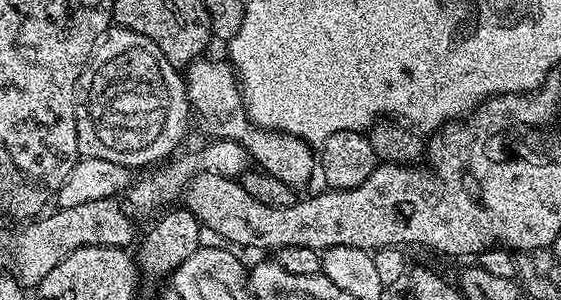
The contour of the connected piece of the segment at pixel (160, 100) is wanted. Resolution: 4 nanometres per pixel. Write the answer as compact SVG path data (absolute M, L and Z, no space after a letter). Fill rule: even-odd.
M120 27L110 28L93 48L93 54L77 81L75 100L78 154L91 159L108 159L116 165L153 167L172 158L182 148L181 140L189 129L189 119L191 123L186 78L179 72L178 66L165 58L161 48L150 37Z

